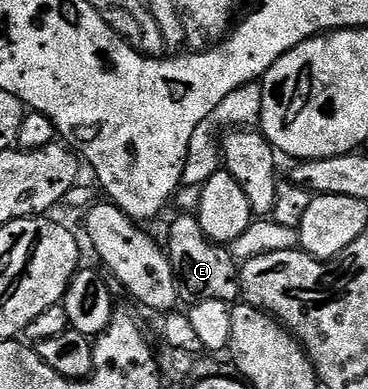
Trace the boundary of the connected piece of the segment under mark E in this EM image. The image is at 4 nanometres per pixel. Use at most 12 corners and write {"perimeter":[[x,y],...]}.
{"perimeter":[[183,212],[165,249],[187,306],[240,297],[237,262]]}

